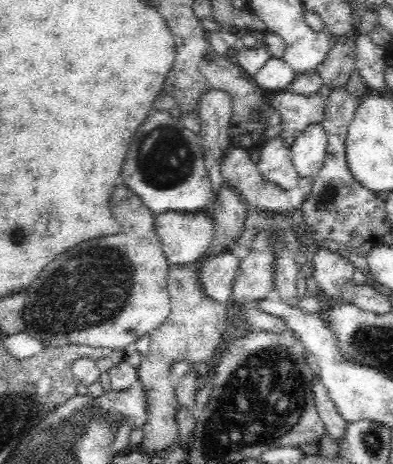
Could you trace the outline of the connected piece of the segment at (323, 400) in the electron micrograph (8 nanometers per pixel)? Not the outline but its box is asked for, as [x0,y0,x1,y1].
[313,371,347,442]

